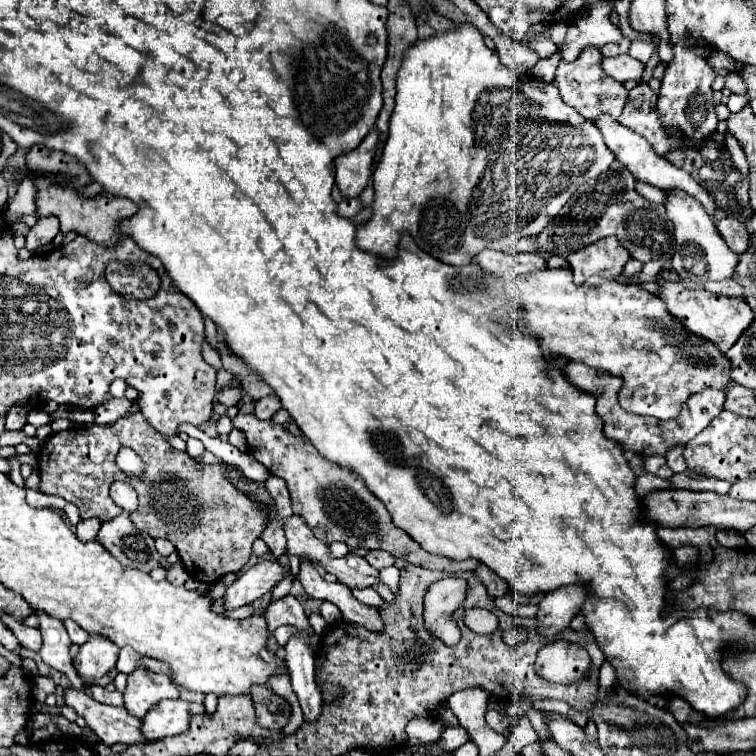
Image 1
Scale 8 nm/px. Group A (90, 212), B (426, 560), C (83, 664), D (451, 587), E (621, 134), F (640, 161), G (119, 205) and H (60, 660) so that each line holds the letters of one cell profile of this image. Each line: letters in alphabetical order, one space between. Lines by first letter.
A G
B
C
D
E F
H

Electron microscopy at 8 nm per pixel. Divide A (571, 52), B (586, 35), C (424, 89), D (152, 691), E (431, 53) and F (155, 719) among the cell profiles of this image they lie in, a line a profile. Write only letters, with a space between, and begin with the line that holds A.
A B
C E
D
F

